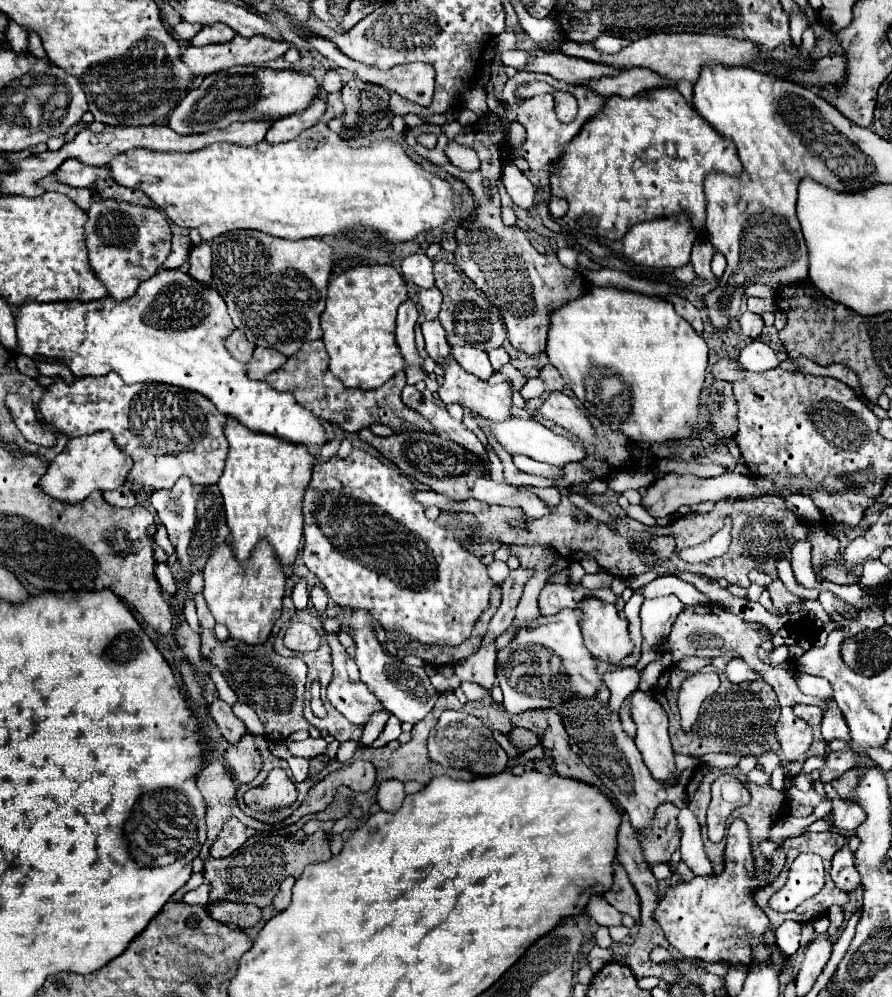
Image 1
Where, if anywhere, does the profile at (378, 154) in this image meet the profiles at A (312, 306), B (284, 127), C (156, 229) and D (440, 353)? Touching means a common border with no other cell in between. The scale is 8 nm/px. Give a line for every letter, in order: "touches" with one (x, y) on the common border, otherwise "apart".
A: touches (267, 233)
B: touches (294, 138)
C: touches (163, 212)
D: apart

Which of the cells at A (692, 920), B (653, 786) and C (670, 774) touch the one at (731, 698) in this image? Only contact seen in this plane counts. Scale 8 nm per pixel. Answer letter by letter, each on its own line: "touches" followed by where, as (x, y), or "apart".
A: apart
B: apart
C: touches (667, 721)

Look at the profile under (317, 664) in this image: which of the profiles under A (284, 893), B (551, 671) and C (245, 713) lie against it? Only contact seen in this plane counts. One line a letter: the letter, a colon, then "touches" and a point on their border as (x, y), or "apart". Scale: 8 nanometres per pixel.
A: apart
B: apart
C: apart

